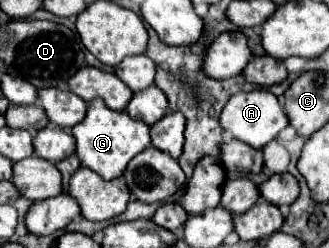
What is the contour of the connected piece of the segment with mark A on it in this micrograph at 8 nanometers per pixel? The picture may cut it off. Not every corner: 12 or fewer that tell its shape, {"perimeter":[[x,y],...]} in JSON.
{"perimeter":[[266,89],[236,93],[220,113],[226,133],[264,149],[288,125]]}

